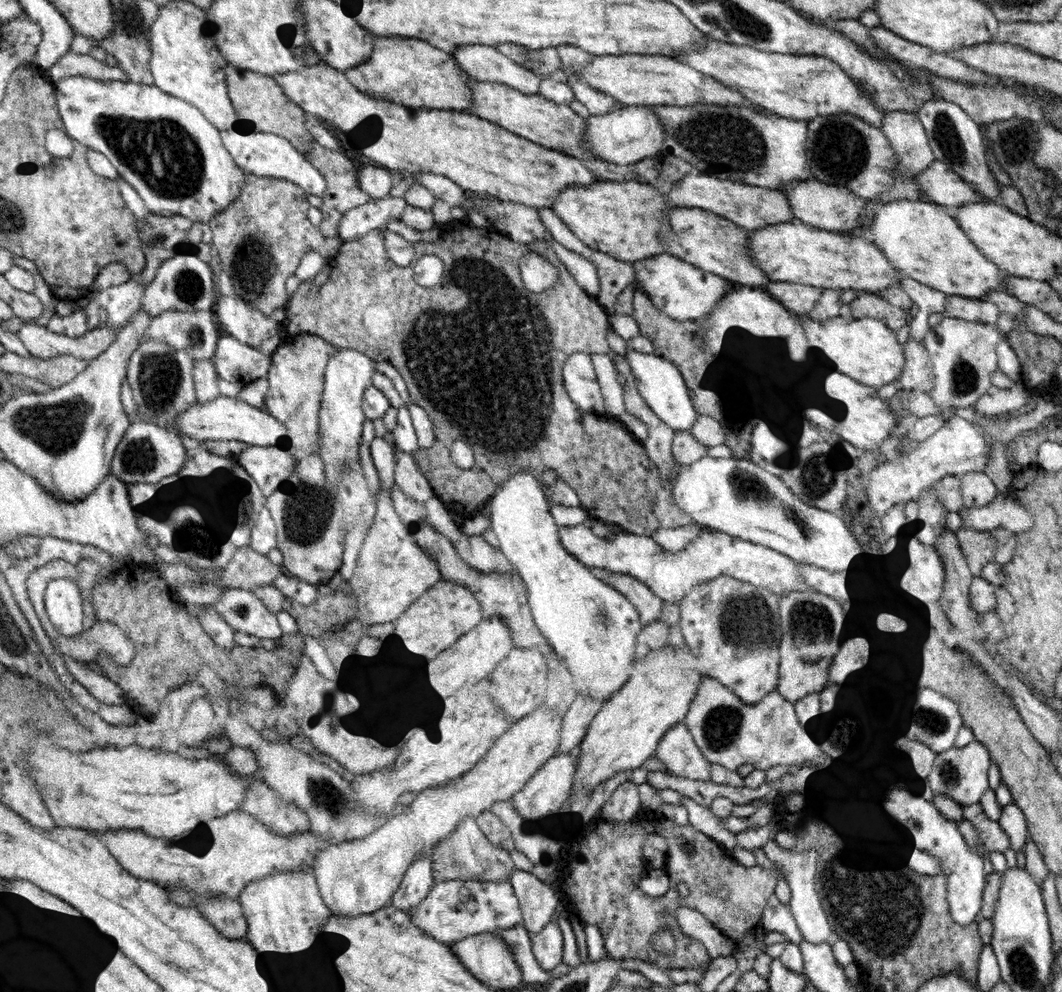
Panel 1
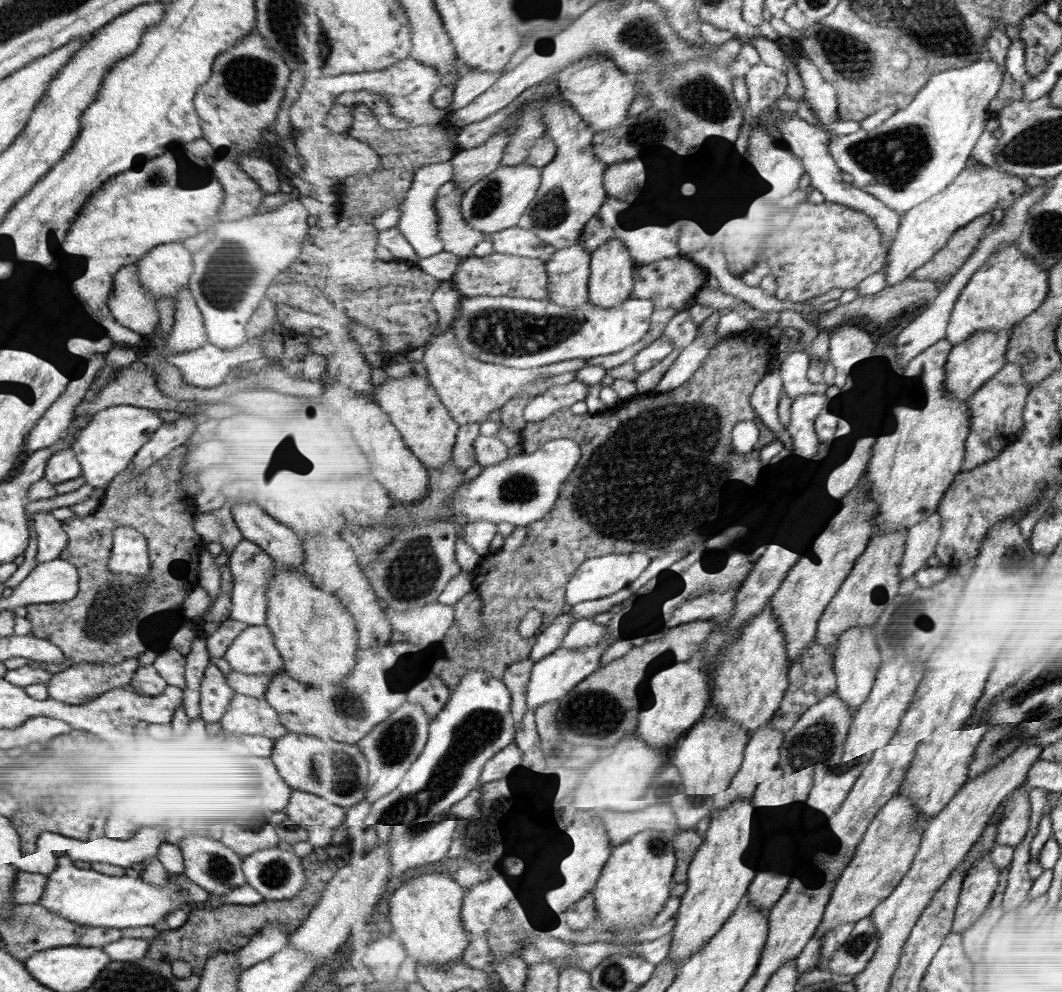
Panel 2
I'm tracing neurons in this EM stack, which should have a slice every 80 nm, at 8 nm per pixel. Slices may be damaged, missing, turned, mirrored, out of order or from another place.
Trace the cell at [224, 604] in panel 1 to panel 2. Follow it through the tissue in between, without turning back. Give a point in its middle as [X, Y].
[419, 224]

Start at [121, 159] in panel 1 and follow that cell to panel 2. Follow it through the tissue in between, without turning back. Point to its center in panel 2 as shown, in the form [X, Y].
[922, 150]

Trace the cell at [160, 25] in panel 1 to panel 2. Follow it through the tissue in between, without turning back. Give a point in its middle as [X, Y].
[925, 230]

